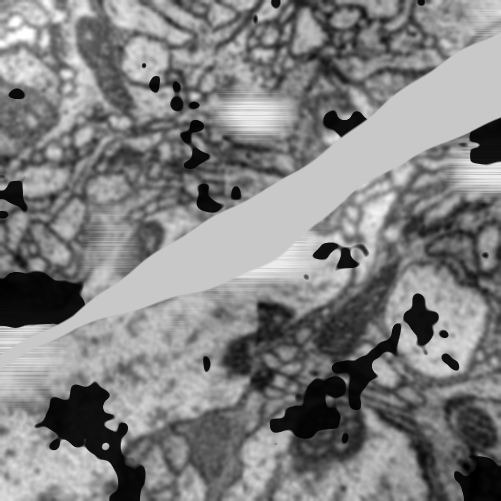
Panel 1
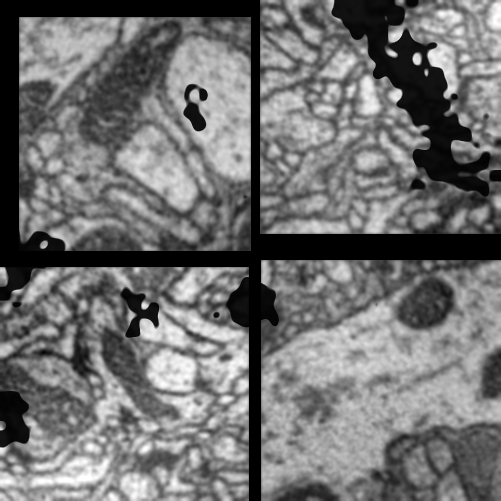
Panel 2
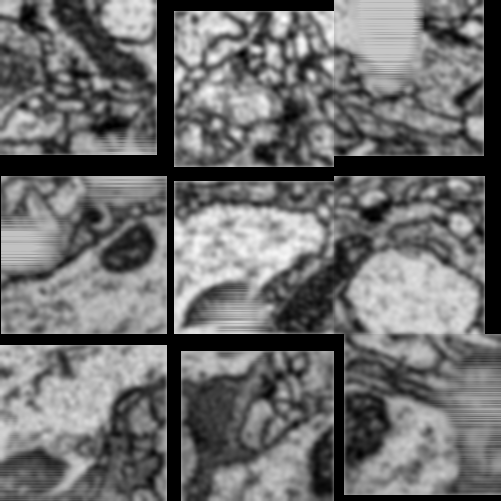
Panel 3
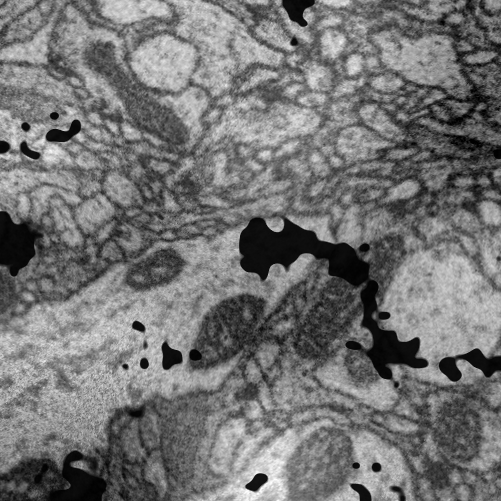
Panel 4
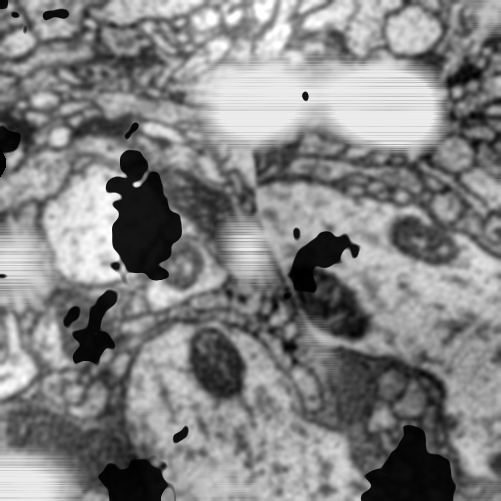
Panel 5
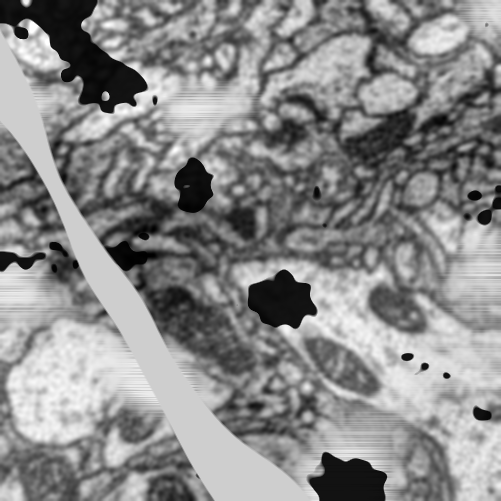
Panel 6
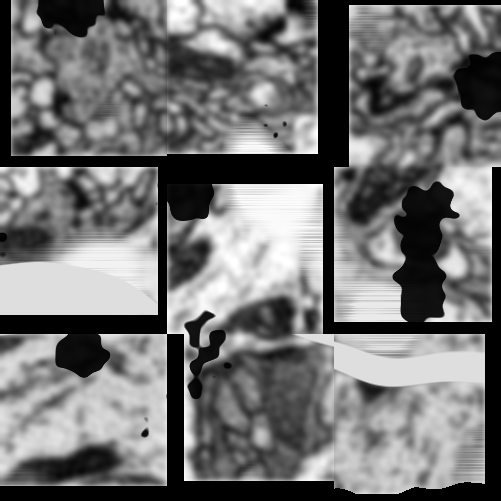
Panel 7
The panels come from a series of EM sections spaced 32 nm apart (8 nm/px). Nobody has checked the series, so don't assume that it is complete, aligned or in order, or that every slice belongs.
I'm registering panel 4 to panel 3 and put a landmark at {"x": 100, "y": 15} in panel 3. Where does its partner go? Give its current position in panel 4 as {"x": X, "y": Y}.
{"x": 131, "y": 59}

